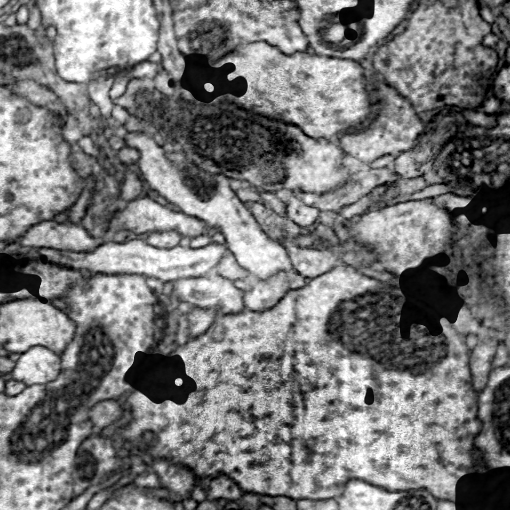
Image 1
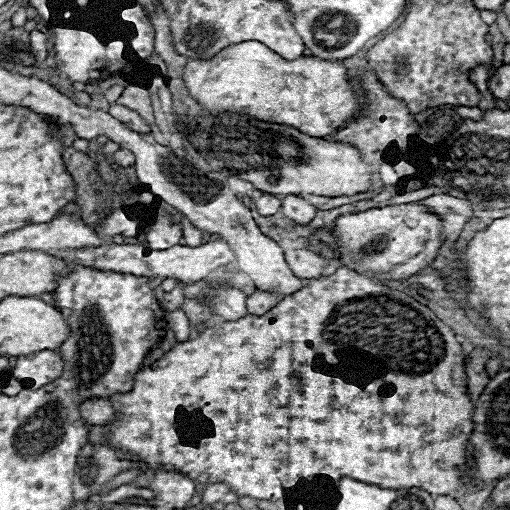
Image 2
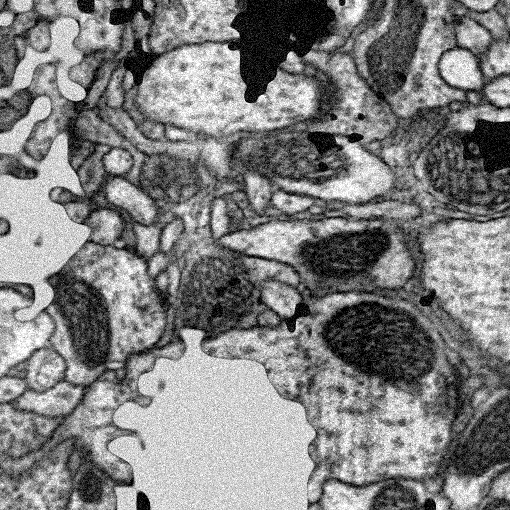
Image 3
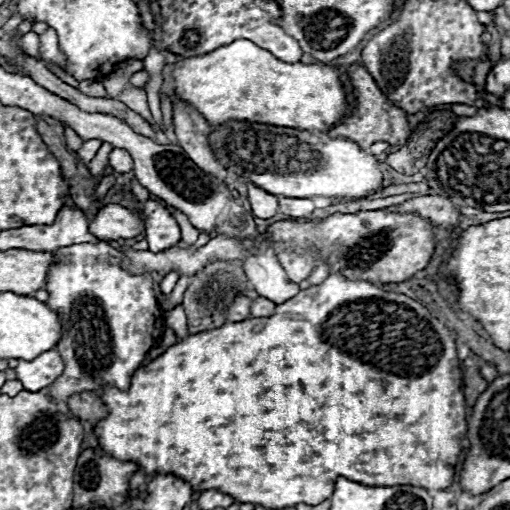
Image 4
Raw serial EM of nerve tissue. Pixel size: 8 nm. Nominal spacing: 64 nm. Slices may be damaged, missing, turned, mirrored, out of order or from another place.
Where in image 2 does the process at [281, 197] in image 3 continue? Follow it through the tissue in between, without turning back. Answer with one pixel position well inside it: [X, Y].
[296, 208]

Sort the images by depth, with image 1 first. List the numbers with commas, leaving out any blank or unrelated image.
1, 2, 4, 3

